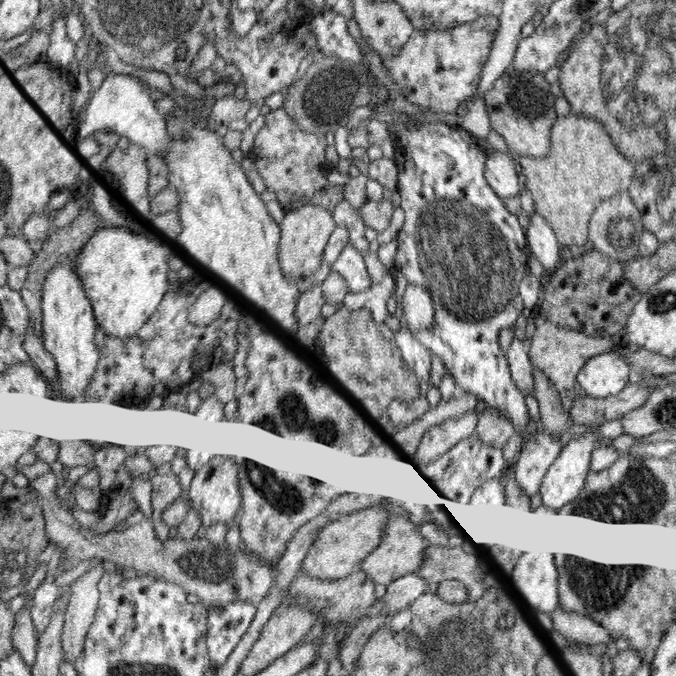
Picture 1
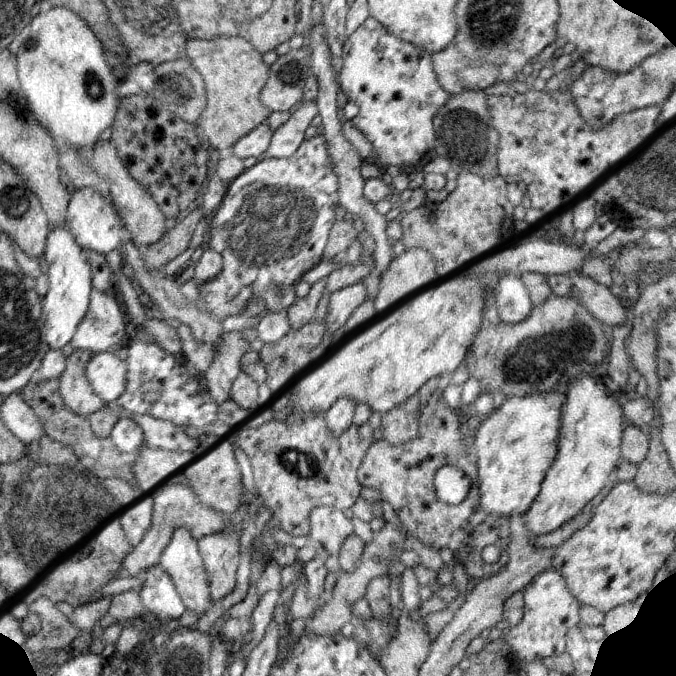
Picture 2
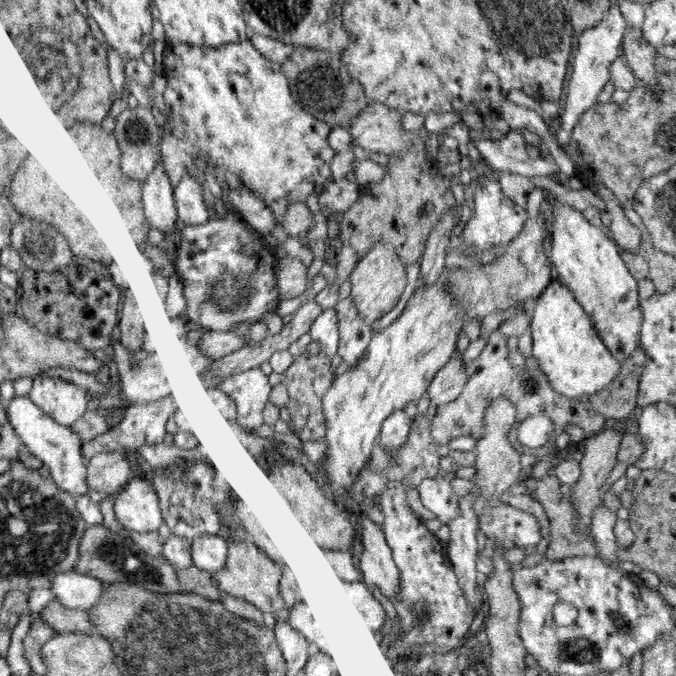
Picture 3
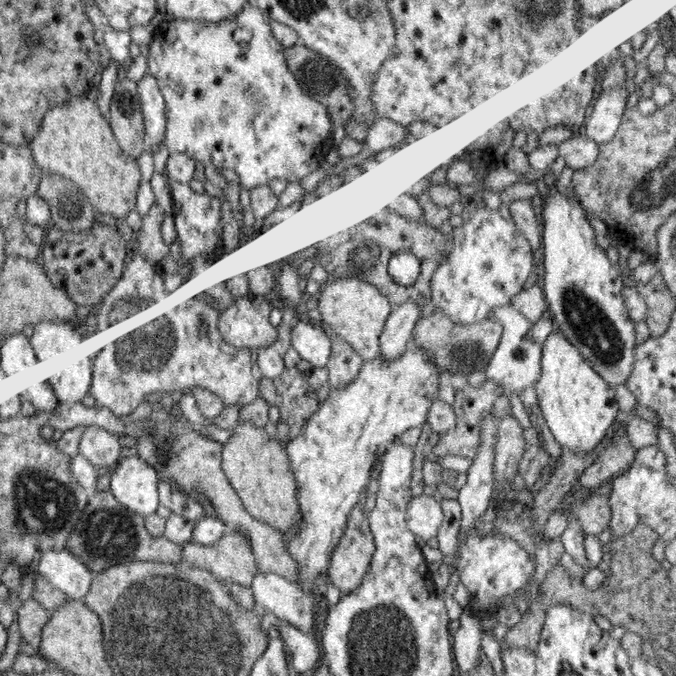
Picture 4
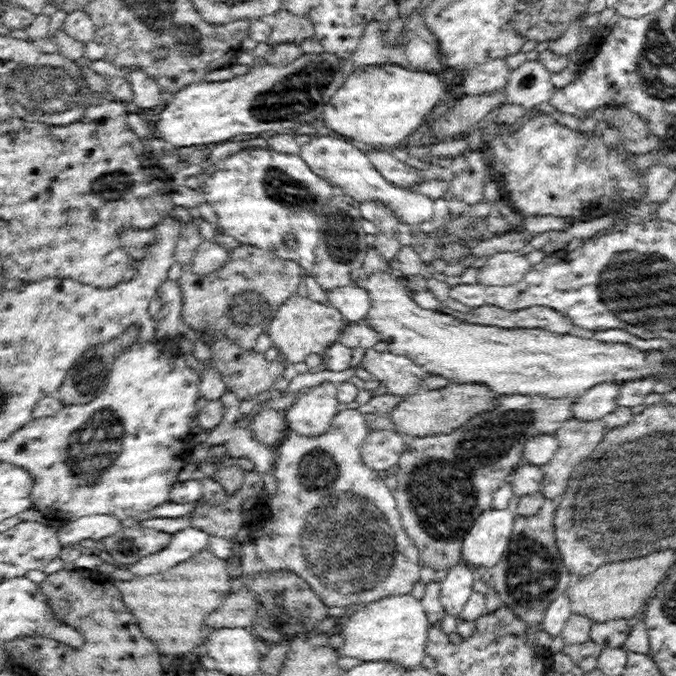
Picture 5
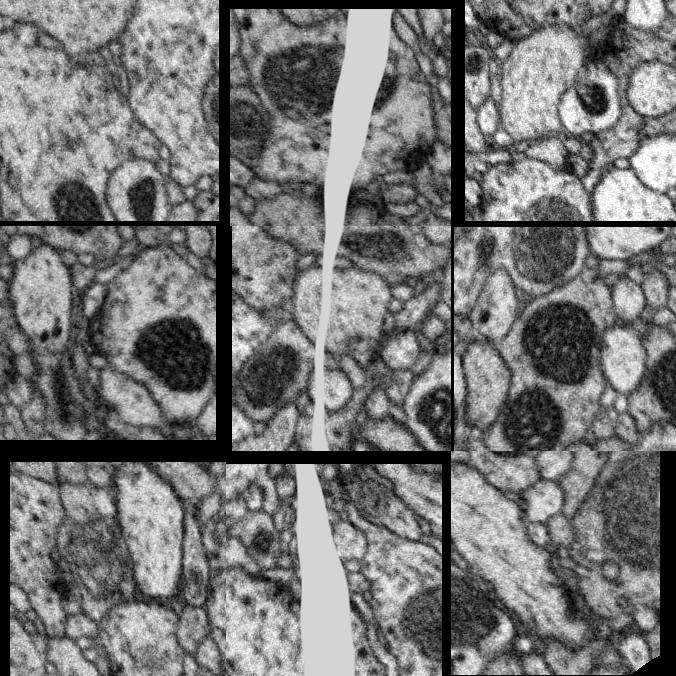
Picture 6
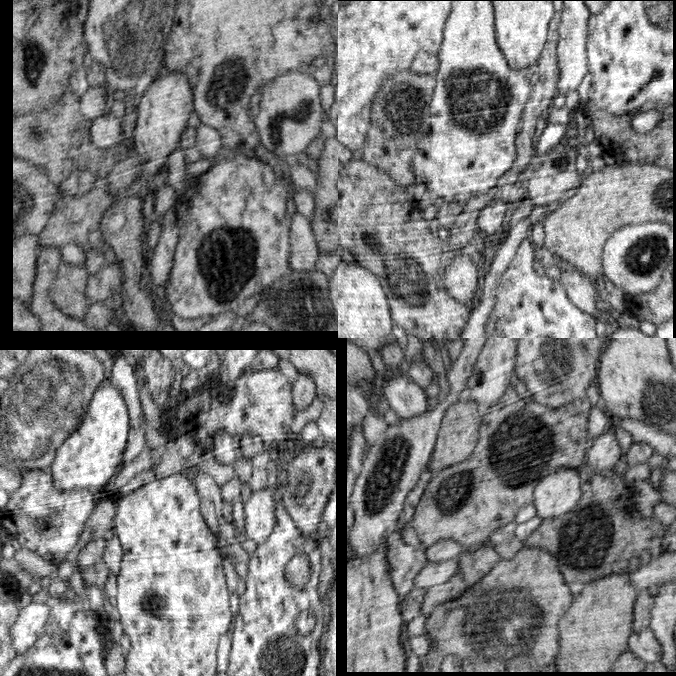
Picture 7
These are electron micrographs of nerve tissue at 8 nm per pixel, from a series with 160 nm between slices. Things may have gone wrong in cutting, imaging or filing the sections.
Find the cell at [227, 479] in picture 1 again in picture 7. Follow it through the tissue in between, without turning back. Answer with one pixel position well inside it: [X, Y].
[259, 514]

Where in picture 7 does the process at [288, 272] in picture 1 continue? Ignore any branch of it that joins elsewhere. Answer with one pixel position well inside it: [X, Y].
[350, 305]

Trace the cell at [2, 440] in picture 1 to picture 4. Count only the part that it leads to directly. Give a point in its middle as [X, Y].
[643, 496]

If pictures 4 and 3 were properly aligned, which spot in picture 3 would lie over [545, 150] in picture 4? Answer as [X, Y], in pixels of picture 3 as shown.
[526, 125]

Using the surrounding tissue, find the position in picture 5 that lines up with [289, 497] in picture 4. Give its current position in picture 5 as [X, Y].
[491, 376]

